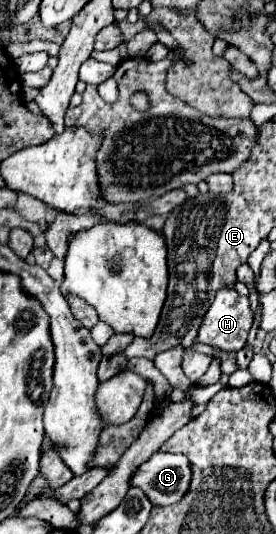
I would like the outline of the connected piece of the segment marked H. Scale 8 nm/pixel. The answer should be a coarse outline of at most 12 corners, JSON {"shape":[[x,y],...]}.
{"shape":[[224,287],[204,315],[198,341],[222,351],[246,345],[248,297]]}

